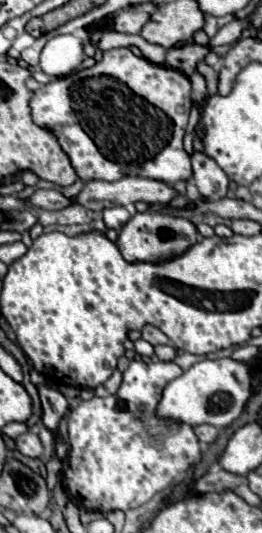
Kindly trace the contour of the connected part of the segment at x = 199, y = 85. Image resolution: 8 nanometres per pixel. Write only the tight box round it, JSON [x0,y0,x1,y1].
[190,73,206,105]

